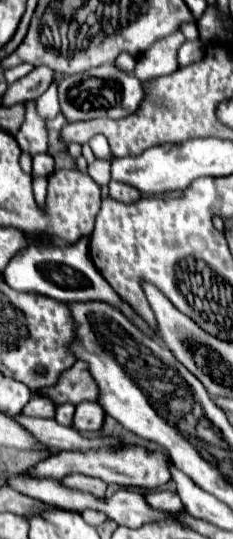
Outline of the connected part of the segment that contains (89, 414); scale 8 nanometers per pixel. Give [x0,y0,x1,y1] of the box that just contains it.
[72,401,104,431]

